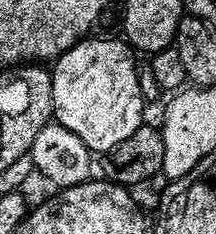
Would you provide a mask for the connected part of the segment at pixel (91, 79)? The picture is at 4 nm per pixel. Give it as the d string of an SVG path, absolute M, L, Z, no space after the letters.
M83 37L78 42L63 51L52 63L52 97L54 98L53 118L64 129L76 133L80 141L84 141L86 148L92 153L108 153L120 141L124 141L136 129L143 126L142 106L144 100L140 93L138 67L134 58L135 52L121 38L118 39L90 39Z

